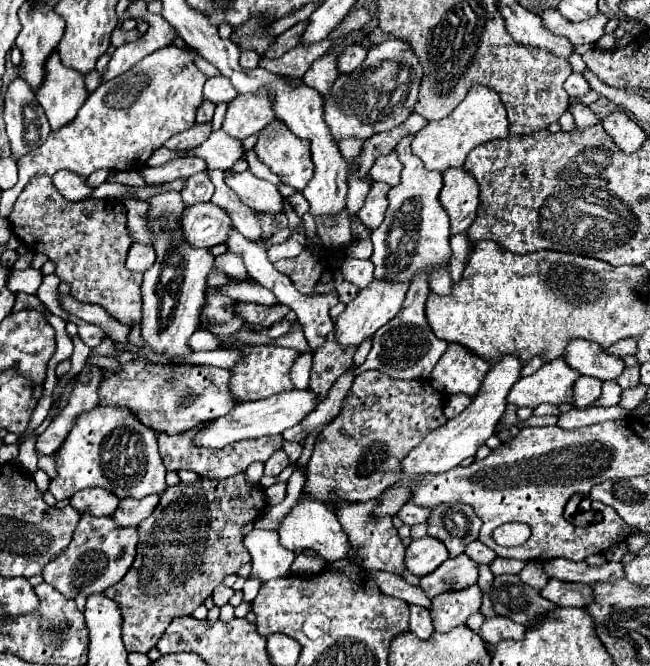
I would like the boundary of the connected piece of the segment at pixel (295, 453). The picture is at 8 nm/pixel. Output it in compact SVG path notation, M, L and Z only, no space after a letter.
M284 440L284 442L282 442L282 448L284 448L284 452L290 456L290 464L296 464L296 460L298 460L300 454L302 454L302 446L296 444L296 442Z

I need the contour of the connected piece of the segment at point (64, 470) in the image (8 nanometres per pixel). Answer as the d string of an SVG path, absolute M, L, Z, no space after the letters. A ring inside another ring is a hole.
M96 406L82 412L54 458L58 474L56 478L50 478L48 492L52 492L56 500L72 498L72 494L90 486L106 488L118 498L144 498L148 494L162 494L168 488L156 434L128 408Z

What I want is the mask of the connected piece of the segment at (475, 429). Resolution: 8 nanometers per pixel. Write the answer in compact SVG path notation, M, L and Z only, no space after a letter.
M504 354L500 360L490 362L490 370L482 380L482 386L478 394L472 398L472 404L460 412L456 418L448 420L444 426L432 430L420 446L416 446L402 462L402 480L408 482L416 474L426 474L426 472L446 472L454 466L458 466L464 458L474 456L476 450L496 432L496 424L500 416L504 414L506 408L506 394L514 386L514 382L520 378L522 370L522 360L516 358L514 354Z

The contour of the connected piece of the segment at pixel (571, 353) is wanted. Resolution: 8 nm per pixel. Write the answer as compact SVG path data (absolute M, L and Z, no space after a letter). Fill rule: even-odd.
M586 338L568 340L560 358L580 374L600 380L616 380L624 370L622 358L608 354L598 342Z

